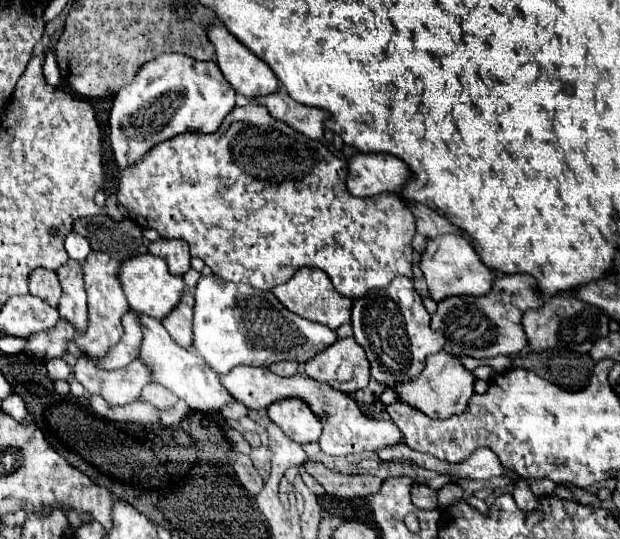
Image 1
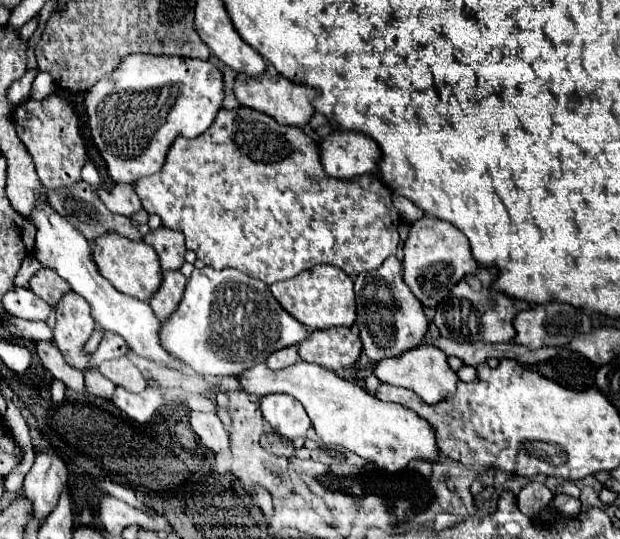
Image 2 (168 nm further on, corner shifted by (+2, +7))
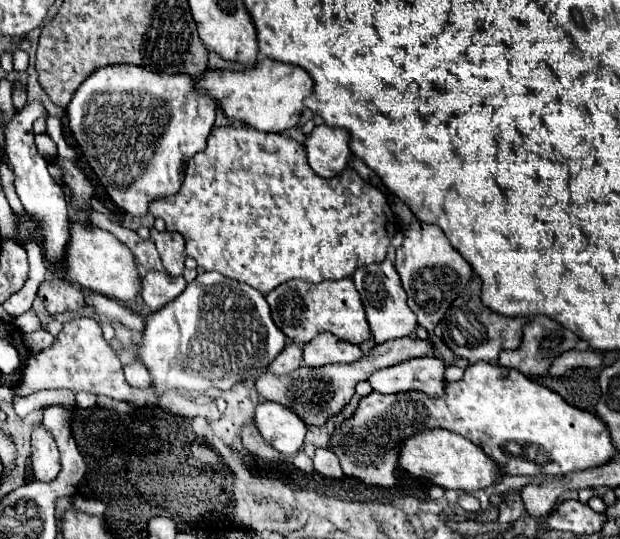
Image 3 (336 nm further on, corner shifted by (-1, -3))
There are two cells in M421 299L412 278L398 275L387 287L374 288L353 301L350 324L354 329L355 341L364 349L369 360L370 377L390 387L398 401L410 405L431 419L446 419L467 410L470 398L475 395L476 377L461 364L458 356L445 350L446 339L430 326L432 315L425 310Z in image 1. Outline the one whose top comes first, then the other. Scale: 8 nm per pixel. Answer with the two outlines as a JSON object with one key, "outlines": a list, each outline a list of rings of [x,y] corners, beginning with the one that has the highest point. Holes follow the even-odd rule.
{"outlines":[[[[398,275],[387,287],[374,288],[353,301],[351,326],[357,344],[364,349],[370,364],[370,377],[390,387],[411,380],[425,368],[428,356],[444,350],[446,339],[430,326],[429,315],[412,278]]],[[[447,350],[428,356],[425,368],[411,380],[405,379],[390,386],[397,395],[398,401],[410,405],[411,408],[421,411],[431,419],[446,419],[467,410],[470,398],[474,396],[474,382],[476,377],[469,372],[458,356],[448,353]]]]}

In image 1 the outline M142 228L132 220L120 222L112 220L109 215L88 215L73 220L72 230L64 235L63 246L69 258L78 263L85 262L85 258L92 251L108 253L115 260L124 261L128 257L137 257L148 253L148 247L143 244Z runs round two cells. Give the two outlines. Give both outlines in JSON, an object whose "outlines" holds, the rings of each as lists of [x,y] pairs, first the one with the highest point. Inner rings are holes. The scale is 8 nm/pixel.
{"outlines":[[[[88,215],[73,220],[72,230],[91,244],[92,251],[108,253],[115,260],[124,261],[128,257],[137,257],[148,253],[148,247],[143,244],[142,228],[132,220],[120,222],[112,220],[109,215]]],[[[73,230],[64,235],[63,246],[65,246],[69,258],[78,261],[78,263],[85,262],[85,258],[92,250],[89,241],[86,241],[85,237],[75,233]]]]}

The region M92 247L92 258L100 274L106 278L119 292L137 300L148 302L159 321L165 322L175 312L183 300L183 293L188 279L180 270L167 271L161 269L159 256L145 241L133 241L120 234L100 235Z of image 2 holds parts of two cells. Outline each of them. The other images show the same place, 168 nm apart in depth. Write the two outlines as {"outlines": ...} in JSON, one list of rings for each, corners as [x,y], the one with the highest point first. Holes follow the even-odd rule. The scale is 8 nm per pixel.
{"outlines":[[[[113,233],[100,235],[91,247],[92,258],[100,274],[119,292],[144,302],[148,302],[158,293],[164,270],[161,269],[159,256],[145,241],[136,242]]],[[[180,270],[163,271],[163,278],[158,293],[148,301],[153,309],[155,317],[165,322],[175,312],[176,307],[183,300],[183,293],[187,287],[188,279],[181,274]]]]}

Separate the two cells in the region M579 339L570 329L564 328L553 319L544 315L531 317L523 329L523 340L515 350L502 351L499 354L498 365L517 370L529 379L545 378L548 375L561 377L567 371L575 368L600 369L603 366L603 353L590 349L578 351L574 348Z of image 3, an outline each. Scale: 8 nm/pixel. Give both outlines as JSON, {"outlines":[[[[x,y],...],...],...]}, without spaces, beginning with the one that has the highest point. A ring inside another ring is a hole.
{"outlines":[[[[544,315],[531,317],[523,329],[523,340],[520,347],[515,350],[502,351],[499,354],[498,365],[508,369],[517,370],[529,379],[545,378],[549,375],[549,368],[555,357],[562,352],[568,352],[576,347],[579,339],[570,329],[564,328],[553,319]]],[[[590,349],[584,351],[568,350],[568,352],[562,352],[549,368],[549,375],[555,377],[561,377],[565,375],[567,371],[575,368],[581,369],[600,369],[603,366],[603,353],[592,351]]]]}

